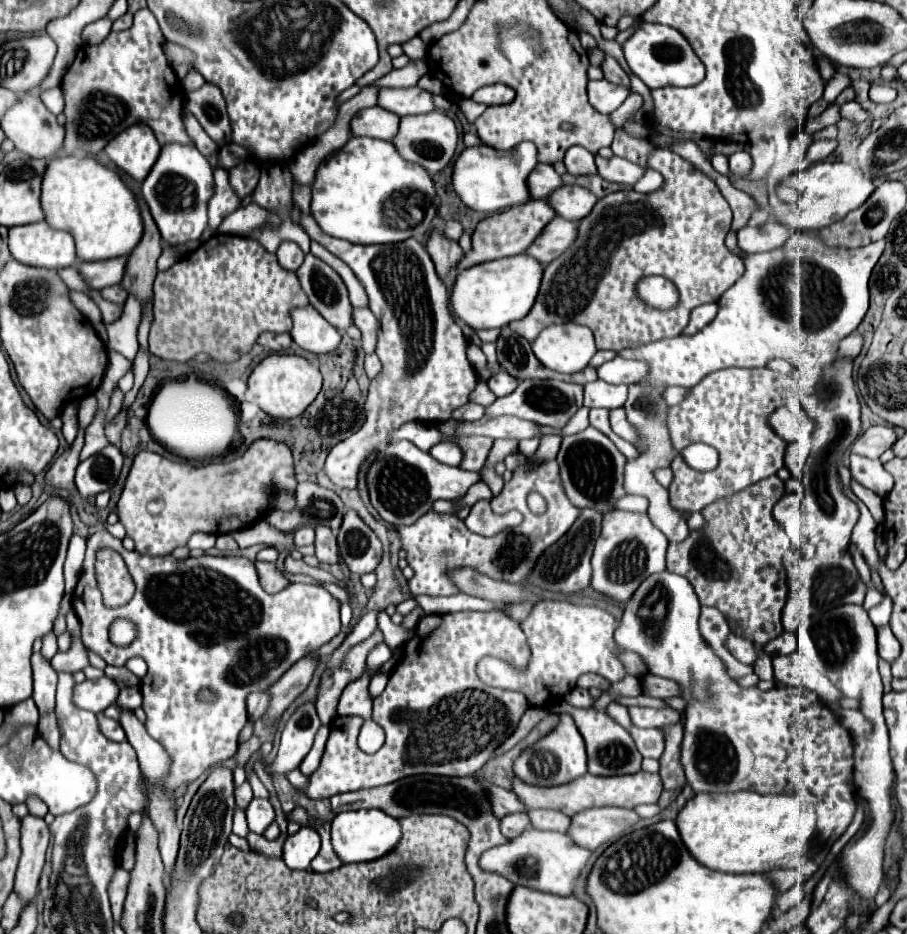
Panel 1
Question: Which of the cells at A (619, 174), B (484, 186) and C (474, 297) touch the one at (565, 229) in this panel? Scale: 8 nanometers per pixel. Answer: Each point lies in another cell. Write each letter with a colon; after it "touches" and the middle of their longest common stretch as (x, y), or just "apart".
A: apart
B: apart
C: touches (534, 259)

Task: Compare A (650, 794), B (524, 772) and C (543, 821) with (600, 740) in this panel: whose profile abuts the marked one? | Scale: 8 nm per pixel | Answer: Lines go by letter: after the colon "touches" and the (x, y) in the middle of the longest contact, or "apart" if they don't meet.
A: touches (614, 775)
B: touches (580, 735)
C: apart

